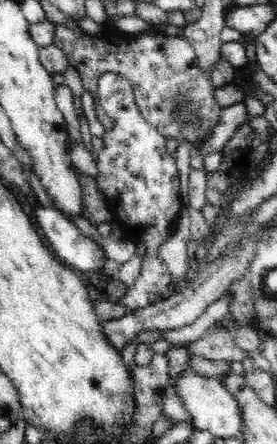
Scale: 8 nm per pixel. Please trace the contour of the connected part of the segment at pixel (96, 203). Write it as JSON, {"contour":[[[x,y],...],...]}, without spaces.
{"contour":[[[72,167],[74,168],[74,172],[76,172],[76,174],[78,174],[78,181],[80,182],[80,186],[82,186],[82,192],[84,192],[84,195],[82,195],[82,199],[83,199],[83,203],[84,203],[84,207],[83,207],[83,217],[88,220],[90,222],[90,224],[93,224],[94,226],[97,226],[98,224],[104,224],[105,222],[111,222],[112,220],[112,212],[110,212],[110,209],[108,207],[108,205],[106,205],[105,201],[103,200],[103,197],[100,195],[100,192],[97,190],[97,185],[96,185],[96,182],[95,182],[95,178],[94,176],[90,176],[90,175],[82,175],[81,173],[77,173],[77,169],[75,169],[75,167]]]}

